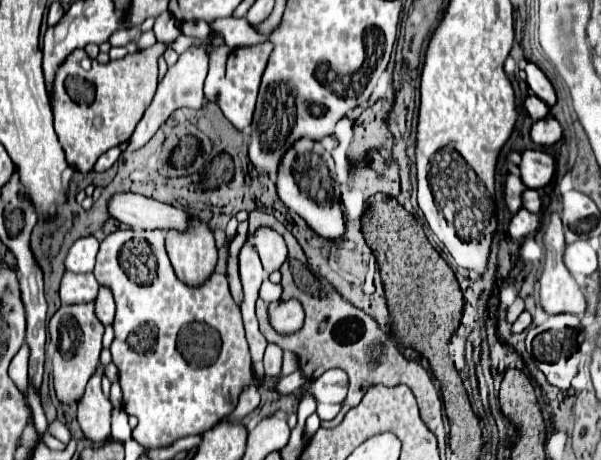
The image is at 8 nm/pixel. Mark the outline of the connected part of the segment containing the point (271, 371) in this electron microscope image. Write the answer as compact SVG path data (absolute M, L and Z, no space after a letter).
M267 345L267 351L263 357L265 376L281 375L281 363L283 363L283 349L277 345Z

